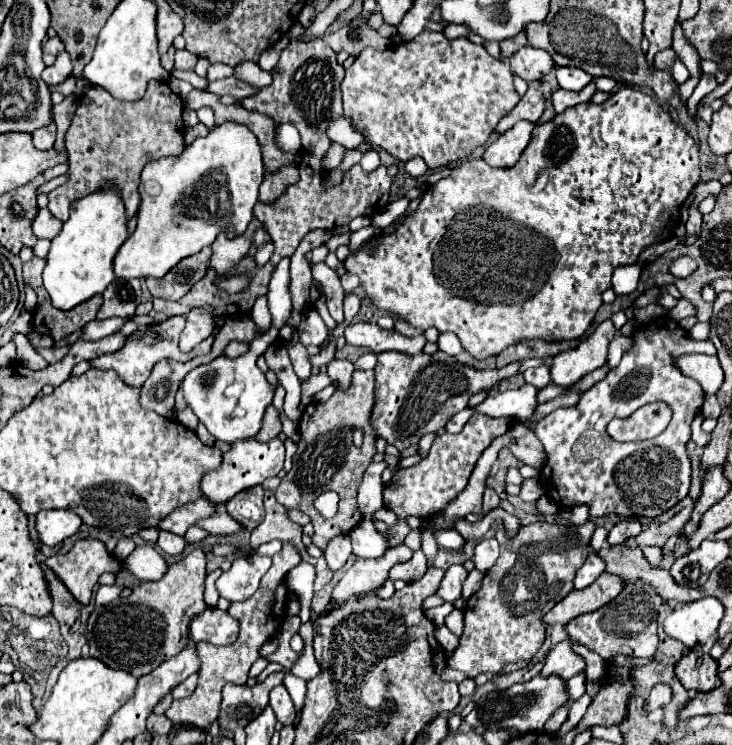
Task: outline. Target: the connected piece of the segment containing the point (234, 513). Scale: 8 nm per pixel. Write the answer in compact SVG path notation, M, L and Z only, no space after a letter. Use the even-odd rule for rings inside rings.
M257 486L257 488L249 488L245 492L239 492L237 496L233 496L233 500L229 500L225 510L245 530L251 532L263 520L263 488Z

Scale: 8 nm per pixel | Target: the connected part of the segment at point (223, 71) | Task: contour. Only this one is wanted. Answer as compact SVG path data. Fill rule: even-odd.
M213 64L209 66L209 72L207 72L207 80L221 80L221 78L227 78L233 74L233 68L231 66L225 66L225 64Z

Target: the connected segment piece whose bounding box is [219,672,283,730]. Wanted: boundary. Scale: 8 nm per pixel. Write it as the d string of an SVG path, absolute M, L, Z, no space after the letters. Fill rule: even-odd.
M275 672L263 684L255 686L235 686L229 684L223 688L221 716L219 724L223 728L243 728L253 718L257 718L269 704L269 692L283 682L283 672Z

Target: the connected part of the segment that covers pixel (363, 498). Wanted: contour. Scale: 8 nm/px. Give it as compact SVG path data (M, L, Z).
M371 462L363 474L363 480L358 488L357 503L363 519L371 520L373 512L383 507L383 482L381 472L385 462Z

